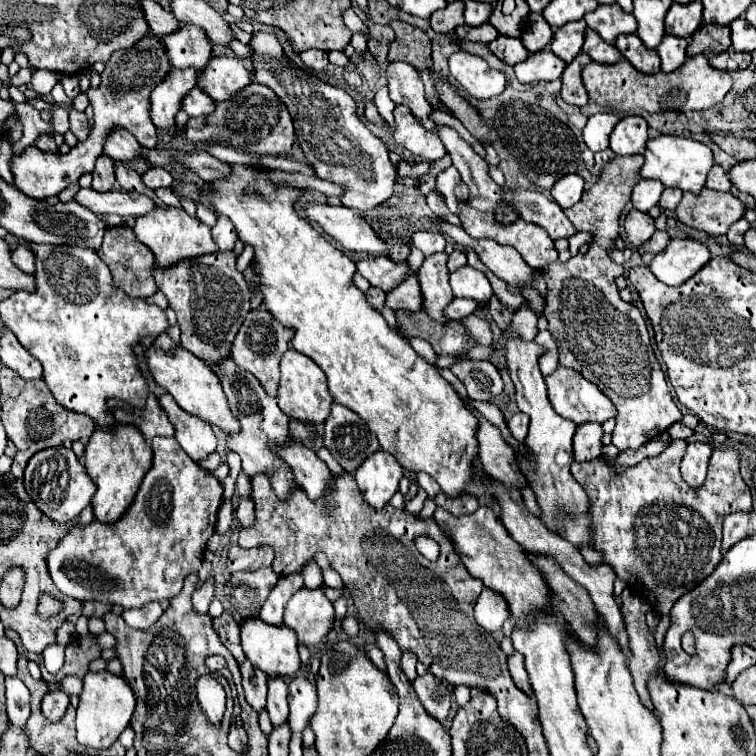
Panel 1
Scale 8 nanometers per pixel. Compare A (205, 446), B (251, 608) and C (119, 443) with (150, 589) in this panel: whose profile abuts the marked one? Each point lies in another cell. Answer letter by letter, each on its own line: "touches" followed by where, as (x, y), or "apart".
A: touches (184, 450)
B: apart
C: touches (135, 493)

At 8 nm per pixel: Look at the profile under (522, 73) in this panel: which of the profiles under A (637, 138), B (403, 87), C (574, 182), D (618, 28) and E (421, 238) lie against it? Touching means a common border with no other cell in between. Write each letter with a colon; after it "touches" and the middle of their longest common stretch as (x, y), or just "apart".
A: apart
B: apart
C: apart
D: apart
E: apart

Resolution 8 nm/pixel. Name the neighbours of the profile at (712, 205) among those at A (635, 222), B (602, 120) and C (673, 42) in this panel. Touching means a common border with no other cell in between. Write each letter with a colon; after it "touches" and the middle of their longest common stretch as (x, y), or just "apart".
A: apart
B: apart
C: apart

